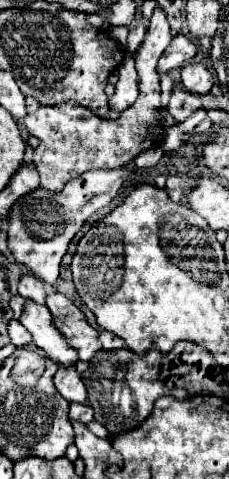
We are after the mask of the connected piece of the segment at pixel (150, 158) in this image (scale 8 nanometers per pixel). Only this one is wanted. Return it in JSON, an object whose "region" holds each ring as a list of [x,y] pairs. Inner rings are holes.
{"region":[[[155,147],[155,149],[149,149],[145,153],[141,153],[137,157],[137,167],[139,169],[149,169],[149,167],[155,167],[159,163],[159,159],[163,157],[163,149],[161,147]]]}

